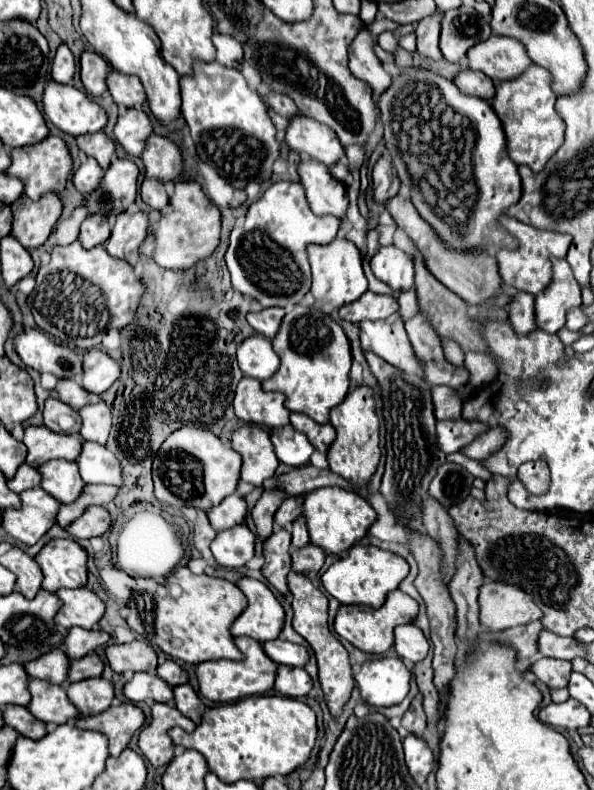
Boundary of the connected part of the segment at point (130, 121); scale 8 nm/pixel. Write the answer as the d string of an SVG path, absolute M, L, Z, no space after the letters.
M127 108L117 118L117 124L113 128L113 138L123 146L123 150L129 156L139 156L151 132L153 128L147 114L141 108Z

